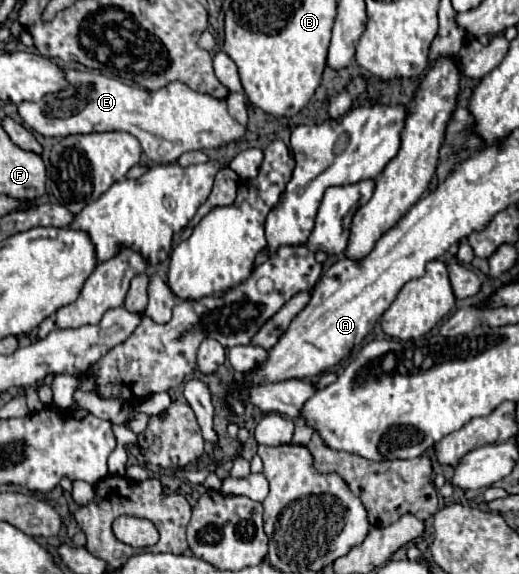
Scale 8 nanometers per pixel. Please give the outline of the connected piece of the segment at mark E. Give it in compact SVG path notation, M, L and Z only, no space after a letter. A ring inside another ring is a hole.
M64 67L64 75L68 81L66 89L48 93L36 103L26 101L18 105L24 125L44 137L124 131L140 141L148 159L154 163L172 163L186 151L218 149L222 145L236 143L246 135L246 127L228 113L226 99L192 91L182 81L172 81L158 91L146 91L106 75L98 75L96 71Z

